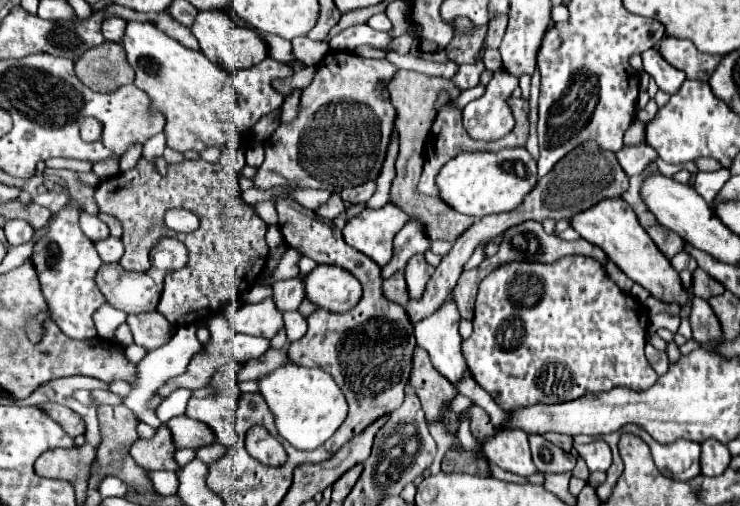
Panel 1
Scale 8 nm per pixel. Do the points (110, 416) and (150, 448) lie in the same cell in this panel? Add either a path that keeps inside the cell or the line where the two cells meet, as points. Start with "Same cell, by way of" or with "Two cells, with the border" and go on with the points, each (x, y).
Two cells, with the border (139, 438), (130, 447), (129, 454), (132, 456), (132, 459), (134, 459), (134, 461), (136, 462), (136, 465), (139, 465), (142, 469), (146, 470)

